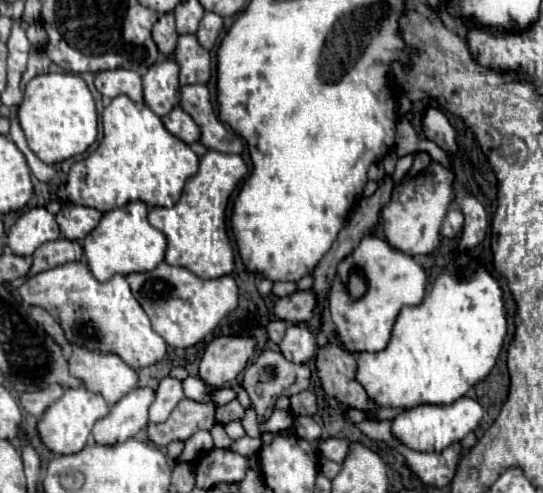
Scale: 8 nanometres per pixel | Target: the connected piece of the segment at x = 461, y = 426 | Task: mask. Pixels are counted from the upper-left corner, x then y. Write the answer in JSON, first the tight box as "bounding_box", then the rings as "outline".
{"bounding_box":[393,396,483,452],"outline":[[[461,396],[453,404],[445,404],[445,406],[419,404],[411,410],[405,410],[393,420],[393,436],[417,452],[441,452],[449,444],[459,442],[469,432],[477,430],[481,418],[483,418],[481,404],[469,396]]]}

